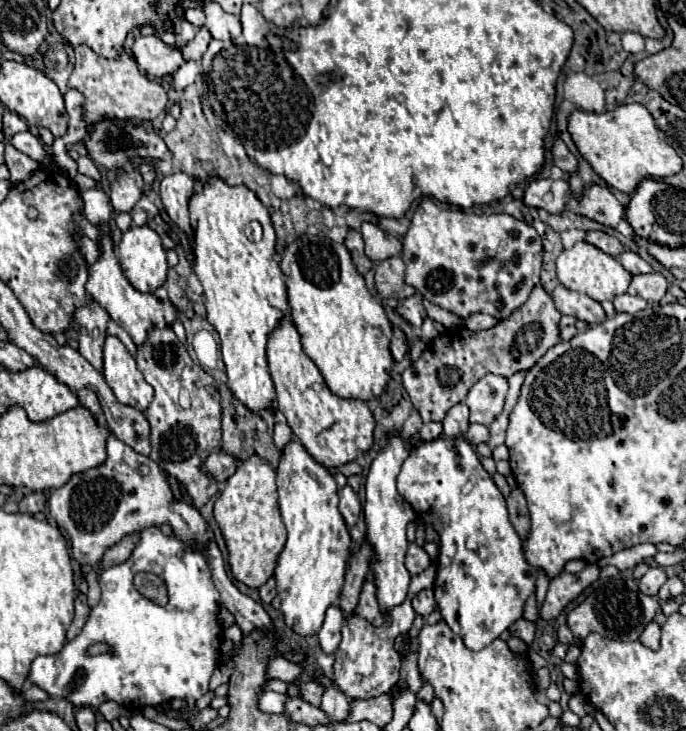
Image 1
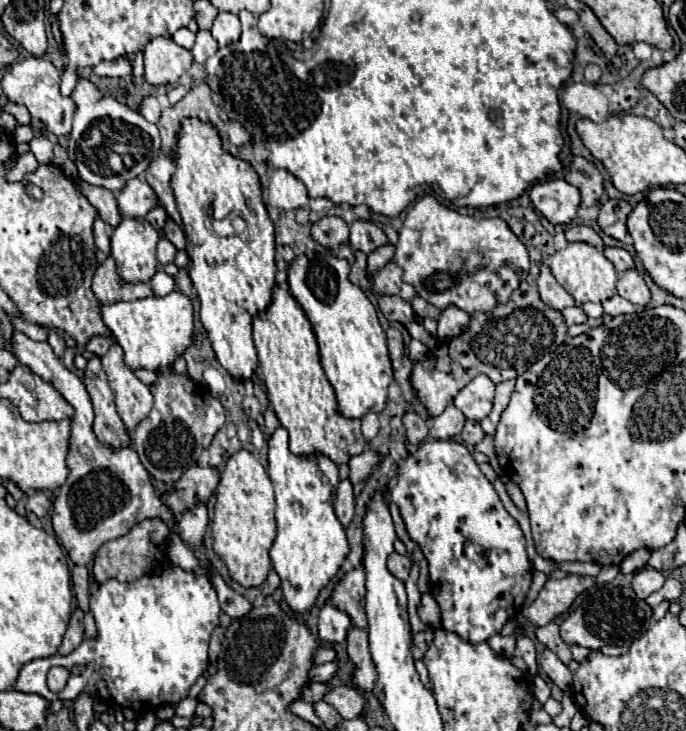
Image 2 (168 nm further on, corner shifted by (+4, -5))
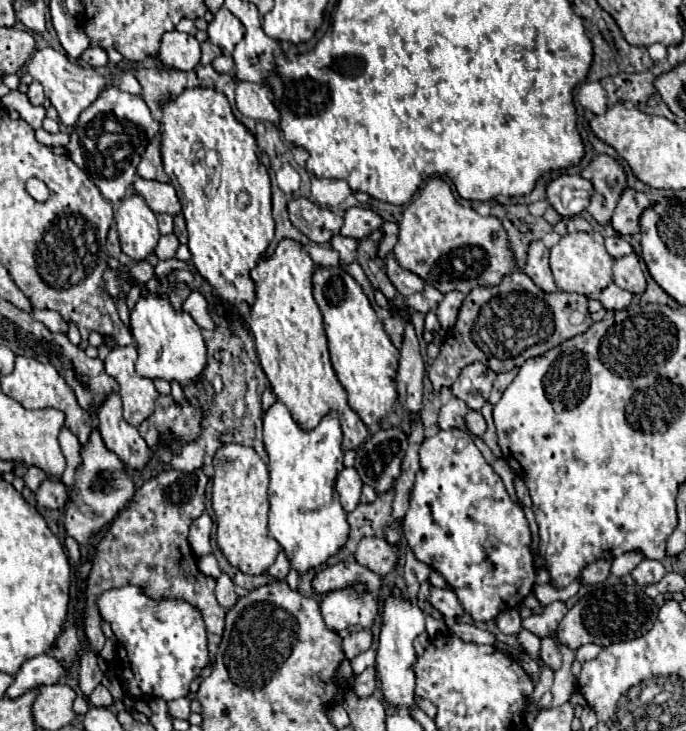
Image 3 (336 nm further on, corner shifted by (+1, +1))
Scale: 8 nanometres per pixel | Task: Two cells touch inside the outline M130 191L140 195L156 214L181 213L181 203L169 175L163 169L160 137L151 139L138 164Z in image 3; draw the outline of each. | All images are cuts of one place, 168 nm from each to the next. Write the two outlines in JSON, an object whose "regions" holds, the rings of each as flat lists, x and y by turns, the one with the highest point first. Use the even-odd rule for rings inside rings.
{"regions":[[[160,137,151,139,146,150,142,154,142,158,138,164,137,174,146,180,160,181,169,183,169,175,163,169,162,155,160,152]],[[135,175,130,191,140,195,146,201,148,207,156,214,168,214,172,216,181,213,181,203,176,190,171,183,146,180]]]}

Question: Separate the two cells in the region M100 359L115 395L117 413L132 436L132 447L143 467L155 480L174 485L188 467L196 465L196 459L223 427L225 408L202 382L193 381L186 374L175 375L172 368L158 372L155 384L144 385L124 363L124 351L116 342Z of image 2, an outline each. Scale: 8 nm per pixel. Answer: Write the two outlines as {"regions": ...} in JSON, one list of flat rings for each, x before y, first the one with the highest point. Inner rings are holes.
{"regions":[[[114,342,100,359,115,395,117,413,133,436,137,425,151,412,154,397,149,386,144,385,124,363,124,351,119,344]],[[172,368,158,372,157,382,149,389,154,397,153,408,135,428,132,447,149,476,174,485,188,467,196,465,196,459,208,449,215,433,223,427,225,408,202,382,193,381,186,374,175,375]]]}

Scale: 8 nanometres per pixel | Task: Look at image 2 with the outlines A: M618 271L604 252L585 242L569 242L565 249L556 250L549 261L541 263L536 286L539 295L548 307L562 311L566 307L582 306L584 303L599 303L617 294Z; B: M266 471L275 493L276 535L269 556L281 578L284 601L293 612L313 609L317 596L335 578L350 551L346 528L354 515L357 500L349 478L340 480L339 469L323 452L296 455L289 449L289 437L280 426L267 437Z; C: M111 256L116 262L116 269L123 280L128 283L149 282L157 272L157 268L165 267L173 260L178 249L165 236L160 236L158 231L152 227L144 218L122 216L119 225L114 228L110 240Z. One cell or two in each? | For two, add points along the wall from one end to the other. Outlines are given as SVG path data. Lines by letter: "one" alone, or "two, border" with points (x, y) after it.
A: two, border (547, 262), (552, 276), (572, 298), (575, 305)
B: two, border (340, 480), (335, 488), (332, 504), (338, 520), (345, 528)
C: two, border (160, 236), (155, 248), (155, 256), (159, 266)

